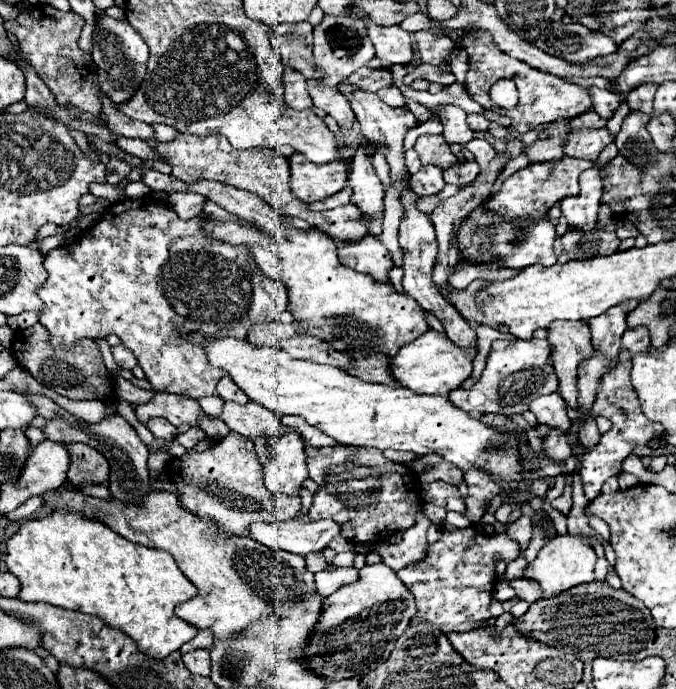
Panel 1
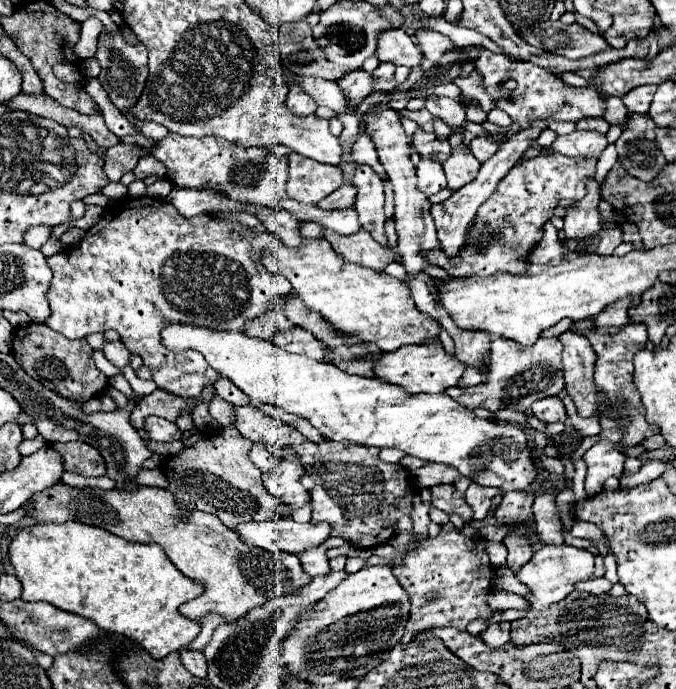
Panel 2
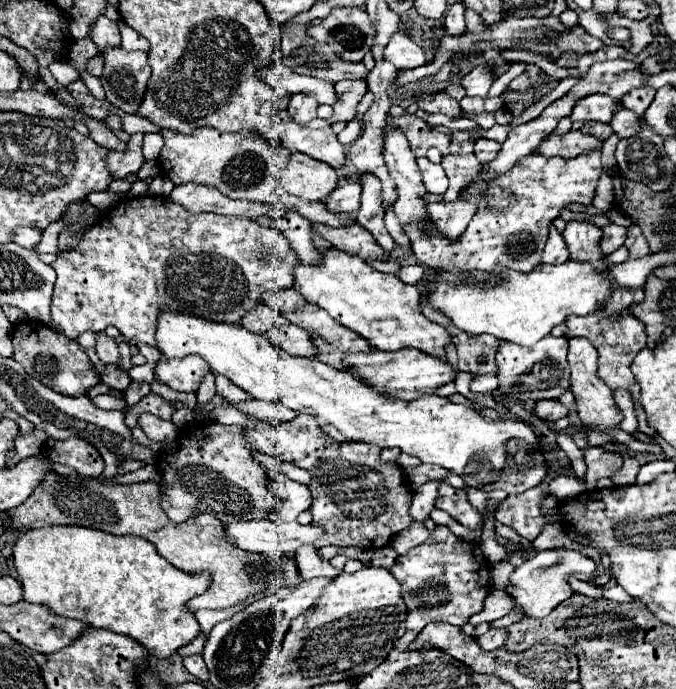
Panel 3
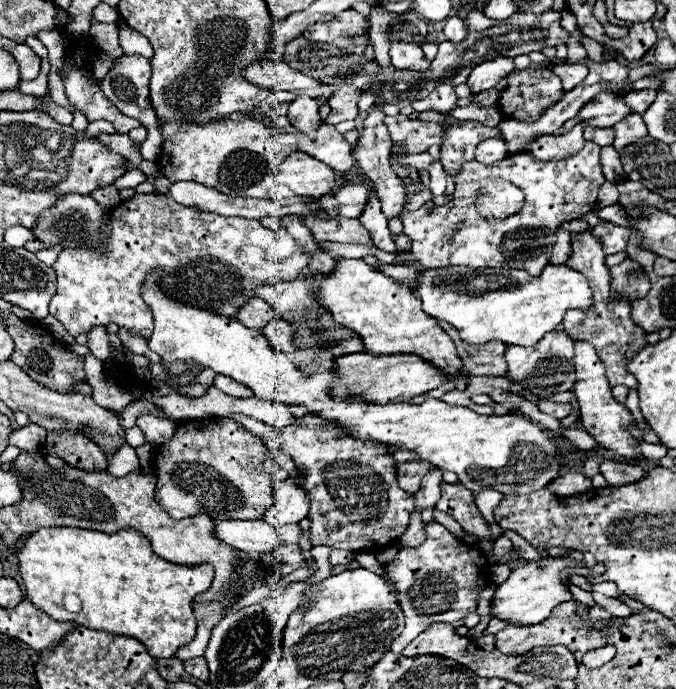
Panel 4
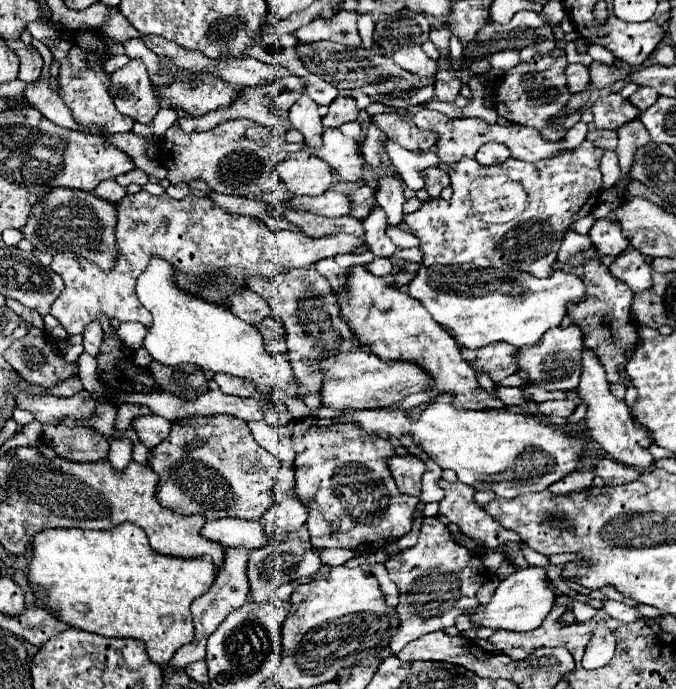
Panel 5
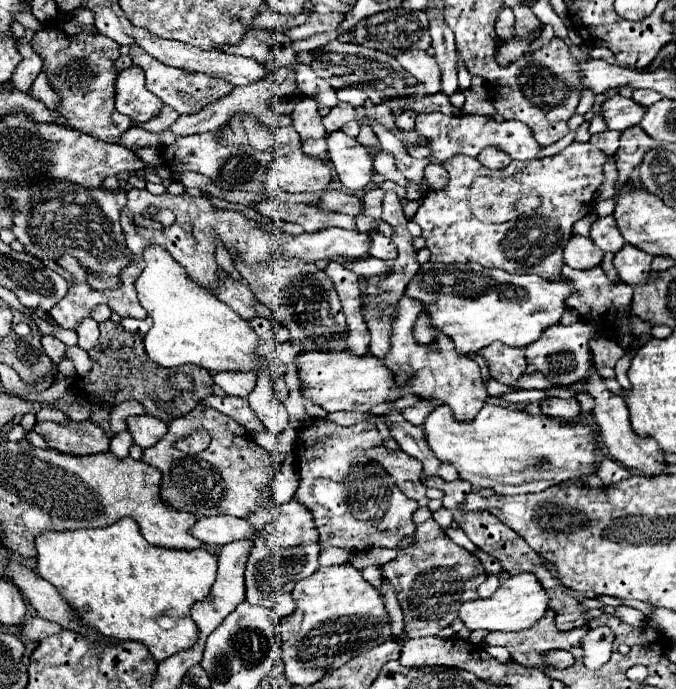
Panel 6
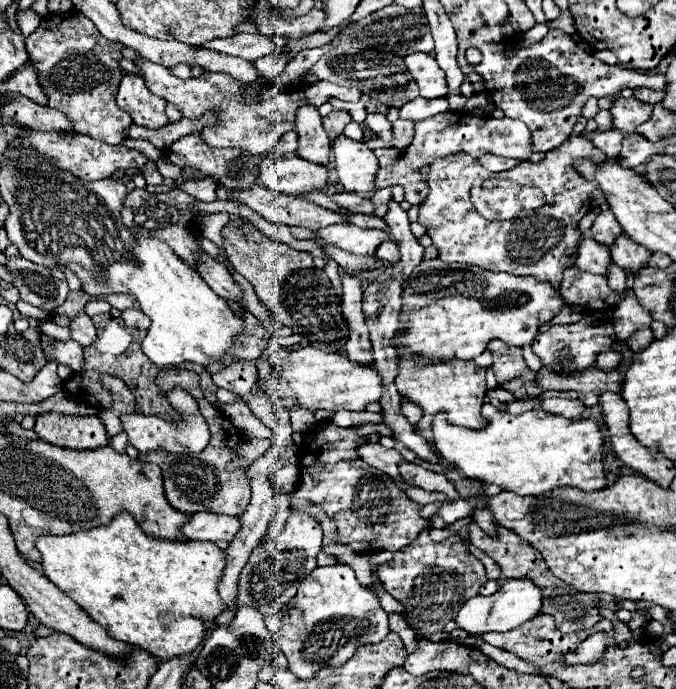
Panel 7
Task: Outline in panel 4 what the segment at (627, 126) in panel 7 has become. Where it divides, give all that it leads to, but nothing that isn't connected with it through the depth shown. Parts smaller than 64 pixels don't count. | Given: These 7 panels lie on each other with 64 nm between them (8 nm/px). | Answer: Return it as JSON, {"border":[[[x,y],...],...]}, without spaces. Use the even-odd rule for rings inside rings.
{"border":[[[602,92],[602,96],[596,96],[594,100],[590,100],[580,112],[578,116],[596,128],[612,128],[614,124],[618,124],[620,120],[624,120],[624,116],[628,116],[628,112],[632,112],[622,96],[616,96],[614,92]]]}

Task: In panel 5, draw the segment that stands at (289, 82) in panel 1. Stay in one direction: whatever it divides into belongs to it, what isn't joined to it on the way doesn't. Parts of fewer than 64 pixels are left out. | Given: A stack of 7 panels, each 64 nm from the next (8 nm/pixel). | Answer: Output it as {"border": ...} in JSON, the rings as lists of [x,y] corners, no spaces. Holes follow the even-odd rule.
{"border":[[[302,94],[302,98],[290,108],[288,120],[290,120],[292,128],[296,128],[298,132],[302,132],[304,144],[308,148],[312,148],[312,150],[320,148],[324,126],[320,122],[322,118],[318,114],[318,104],[312,98],[308,98],[306,94]]]}

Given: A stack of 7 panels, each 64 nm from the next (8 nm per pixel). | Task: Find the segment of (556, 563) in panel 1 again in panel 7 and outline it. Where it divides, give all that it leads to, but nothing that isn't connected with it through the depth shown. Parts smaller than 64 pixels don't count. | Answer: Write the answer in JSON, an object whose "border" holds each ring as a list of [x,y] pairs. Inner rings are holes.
{"border":[[[506,580],[494,596],[474,596],[462,604],[460,612],[456,614],[454,622],[458,628],[466,630],[468,634],[486,634],[486,632],[506,632],[512,628],[522,626],[524,622],[532,620],[540,614],[542,608],[542,594],[532,580]]]}

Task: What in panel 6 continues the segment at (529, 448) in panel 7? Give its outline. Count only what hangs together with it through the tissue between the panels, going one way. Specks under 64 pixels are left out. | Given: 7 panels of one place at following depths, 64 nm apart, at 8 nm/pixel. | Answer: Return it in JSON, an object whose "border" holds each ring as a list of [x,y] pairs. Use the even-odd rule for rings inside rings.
{"border":[[[486,404],[472,422],[458,422],[448,406],[436,406],[424,420],[424,434],[430,450],[440,462],[448,462],[456,468],[462,480],[470,482],[474,490],[492,488],[498,494],[514,496],[528,492],[542,492],[562,482],[580,482],[588,488],[602,488],[603,482],[596,476],[596,438],[592,428],[584,424],[566,424],[544,414],[514,412],[496,404]]]}

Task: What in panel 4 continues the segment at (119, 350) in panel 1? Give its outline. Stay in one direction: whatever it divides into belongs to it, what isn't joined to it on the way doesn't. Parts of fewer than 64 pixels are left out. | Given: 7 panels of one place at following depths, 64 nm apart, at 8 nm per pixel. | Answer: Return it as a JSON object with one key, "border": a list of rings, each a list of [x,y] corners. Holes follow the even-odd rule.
{"border":[[[96,326],[88,332],[88,348],[100,360],[106,360],[110,356],[110,342],[104,326]]]}

